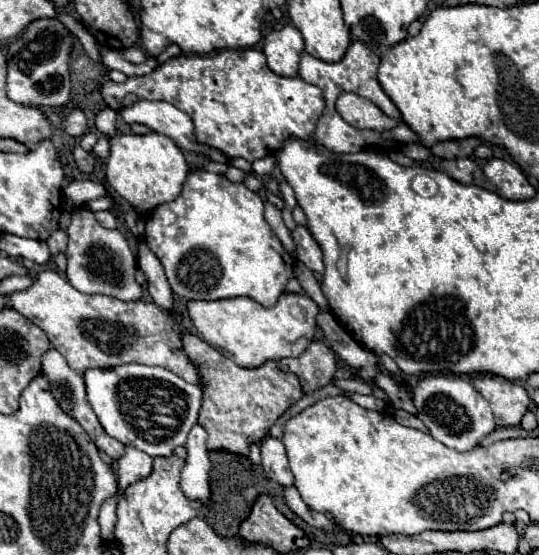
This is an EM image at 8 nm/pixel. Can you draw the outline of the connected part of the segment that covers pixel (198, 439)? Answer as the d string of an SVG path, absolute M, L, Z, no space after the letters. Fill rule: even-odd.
M195 425L185 441L187 459L181 471L181 491L189 501L207 503L209 499L209 451L205 447L207 433L201 425Z

